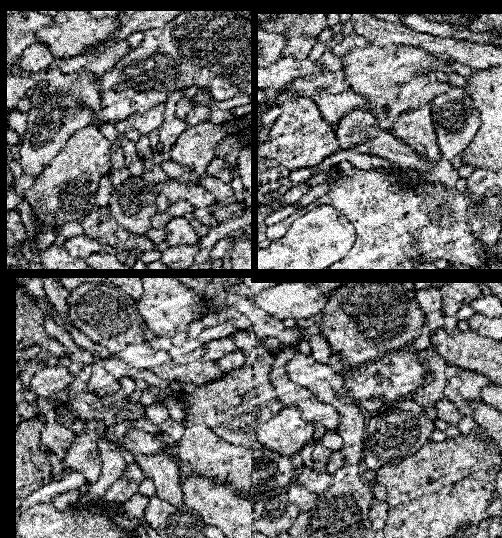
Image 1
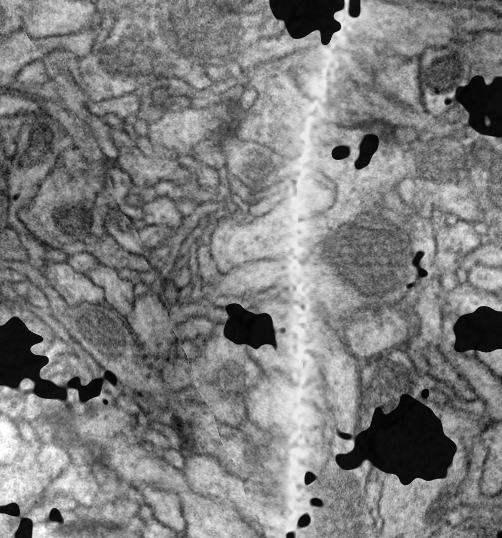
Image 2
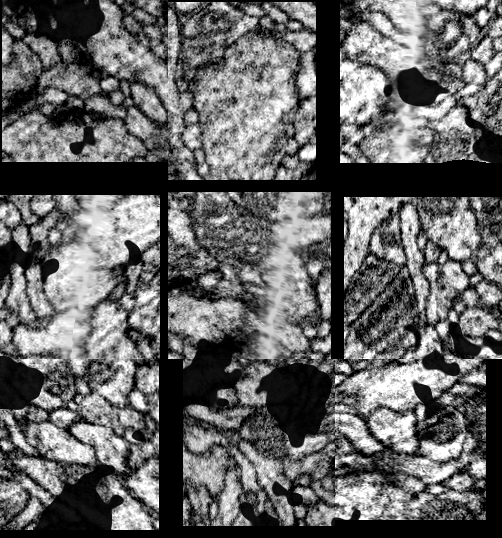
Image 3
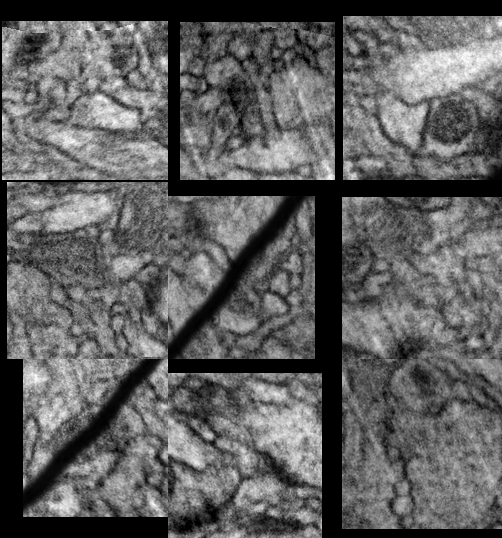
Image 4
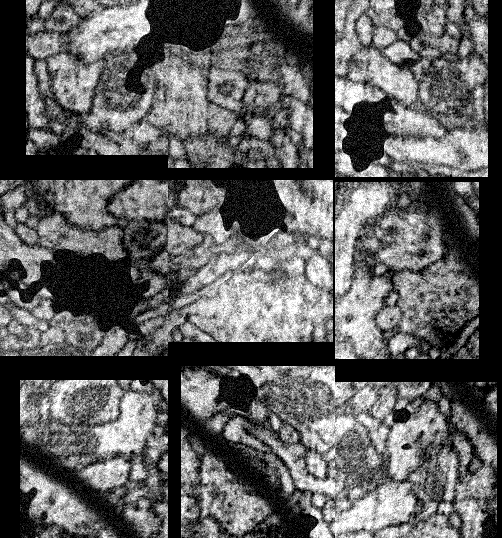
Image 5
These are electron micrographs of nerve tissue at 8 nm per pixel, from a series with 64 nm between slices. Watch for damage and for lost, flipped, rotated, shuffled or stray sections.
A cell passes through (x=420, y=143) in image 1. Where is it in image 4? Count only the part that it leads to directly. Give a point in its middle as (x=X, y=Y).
(x=404, y=122)

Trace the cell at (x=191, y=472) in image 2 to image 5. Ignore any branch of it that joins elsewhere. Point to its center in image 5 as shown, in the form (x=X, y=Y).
(x=57, y=234)

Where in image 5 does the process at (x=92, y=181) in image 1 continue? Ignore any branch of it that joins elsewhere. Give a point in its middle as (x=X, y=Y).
(x=384, y=6)

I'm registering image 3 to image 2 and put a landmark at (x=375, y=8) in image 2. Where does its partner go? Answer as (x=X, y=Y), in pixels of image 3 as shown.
(x=371, y=375)

